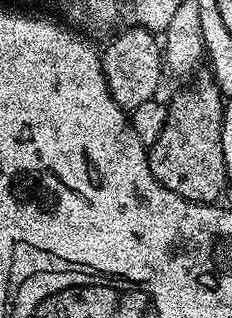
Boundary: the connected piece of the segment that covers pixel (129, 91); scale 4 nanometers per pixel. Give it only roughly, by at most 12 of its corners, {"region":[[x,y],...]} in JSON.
{"region":[[125,27],[100,60],[123,111],[157,98],[165,74],[153,32]]}

